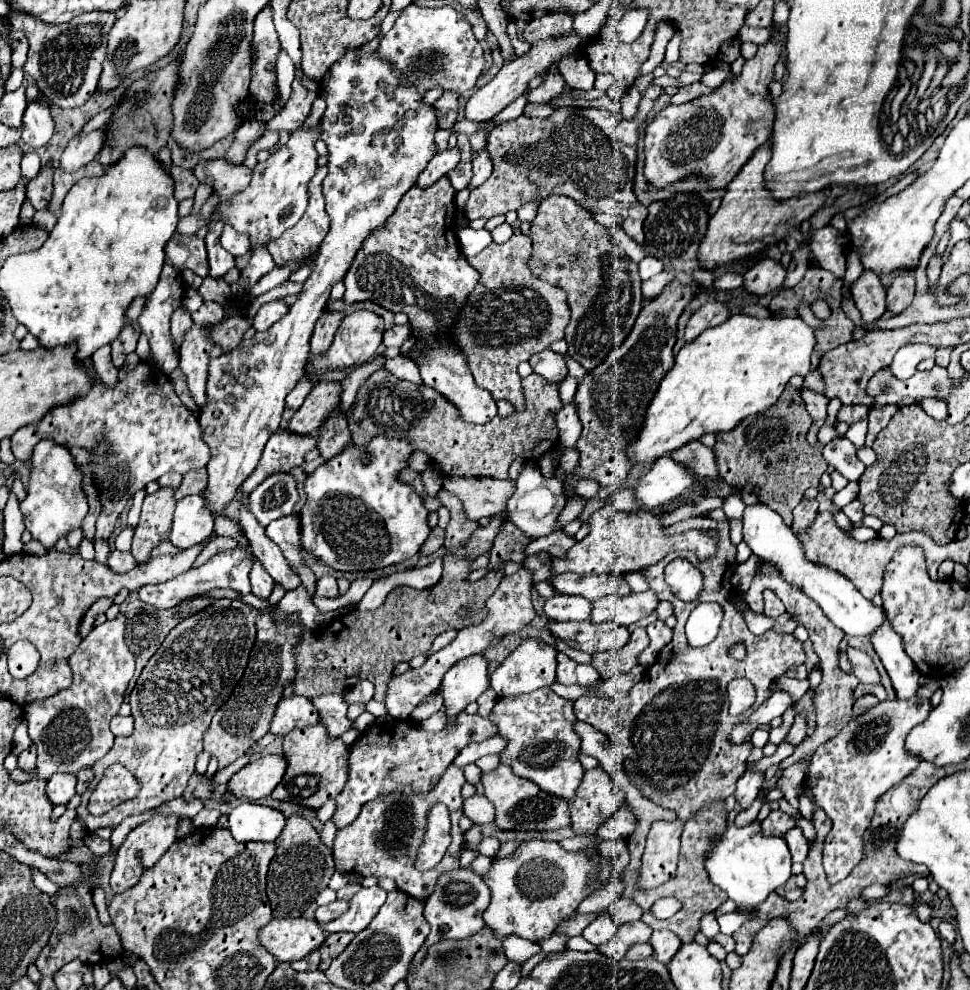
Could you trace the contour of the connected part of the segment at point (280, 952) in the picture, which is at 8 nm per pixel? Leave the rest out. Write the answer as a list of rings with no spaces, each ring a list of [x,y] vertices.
[[[273,918],[261,932],[261,944],[279,962],[301,960],[313,950],[317,950],[327,934],[317,924],[317,920],[307,918]]]

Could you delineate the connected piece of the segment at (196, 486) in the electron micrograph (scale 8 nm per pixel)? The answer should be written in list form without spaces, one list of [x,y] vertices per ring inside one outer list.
[[[205,468],[193,470],[193,472],[187,472],[183,476],[183,482],[177,488],[177,496],[175,498],[179,500],[179,498],[183,498],[187,494],[201,494],[205,488],[207,488],[207,472],[205,472]]]

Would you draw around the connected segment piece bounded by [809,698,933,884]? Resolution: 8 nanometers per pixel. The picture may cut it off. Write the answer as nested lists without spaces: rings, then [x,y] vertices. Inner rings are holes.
[[[921,698],[879,702],[875,708],[859,716],[859,720],[851,720],[843,732],[821,744],[813,754],[809,782],[817,804],[833,822],[833,828],[823,842],[823,866],[831,884],[849,876],[855,864],[861,862],[863,832],[873,816],[875,800],[919,766],[921,758],[905,748],[905,738],[929,716],[931,710],[931,702]]]

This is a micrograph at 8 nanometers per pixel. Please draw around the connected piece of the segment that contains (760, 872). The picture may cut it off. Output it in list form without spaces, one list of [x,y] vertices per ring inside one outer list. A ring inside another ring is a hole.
[[[751,822],[745,828],[729,826],[721,834],[715,848],[707,852],[705,868],[711,882],[723,888],[737,906],[753,908],[765,902],[771,892],[785,886],[791,876],[791,856],[783,838],[763,836],[761,826],[757,822]]]

